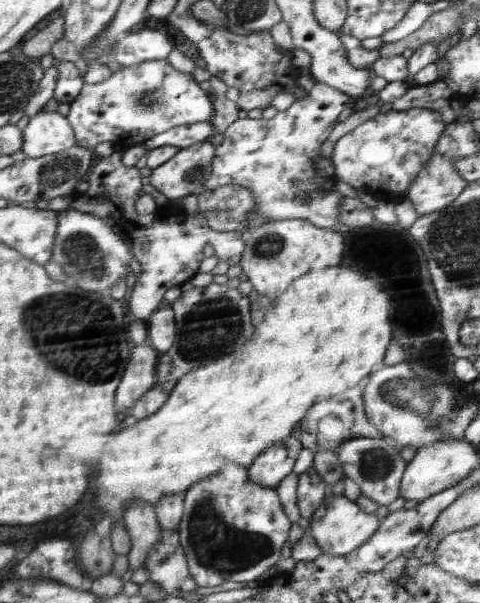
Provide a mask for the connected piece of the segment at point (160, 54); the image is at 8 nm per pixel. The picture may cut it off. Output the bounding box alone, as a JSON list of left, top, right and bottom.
[115,30,175,66]

